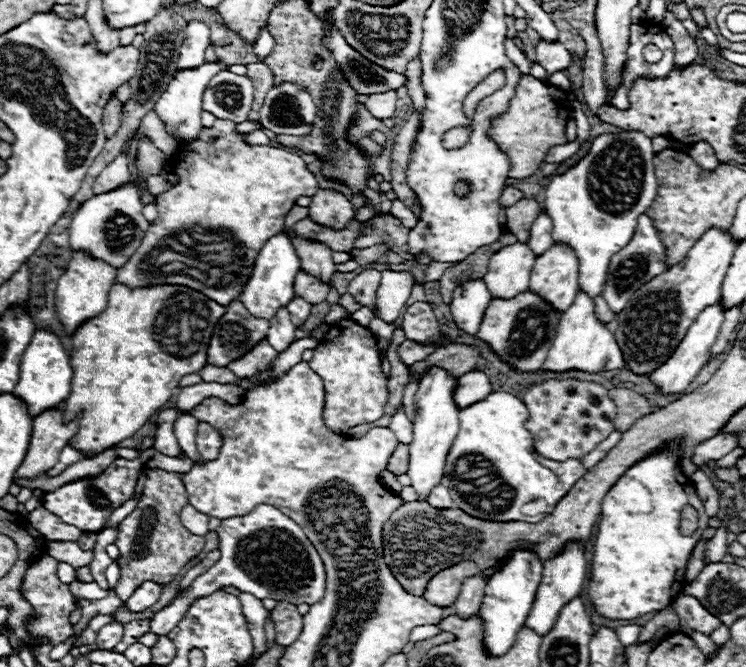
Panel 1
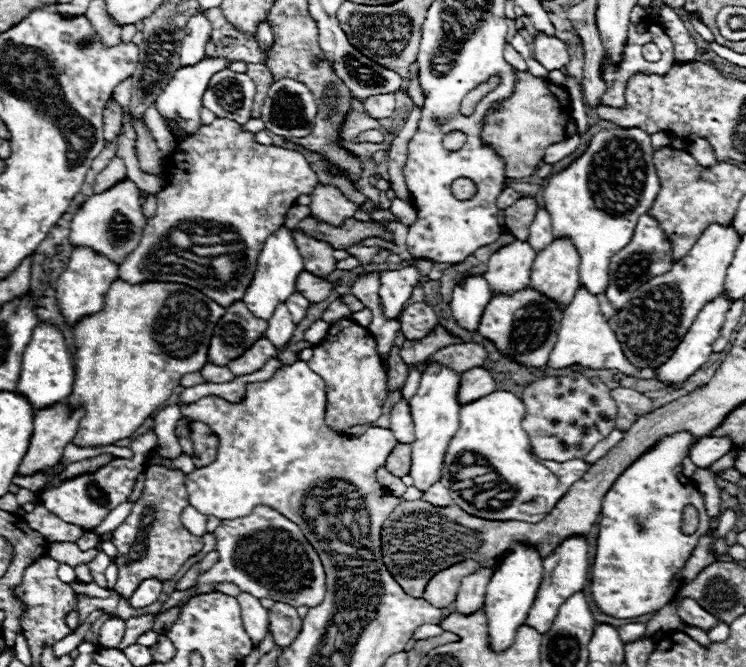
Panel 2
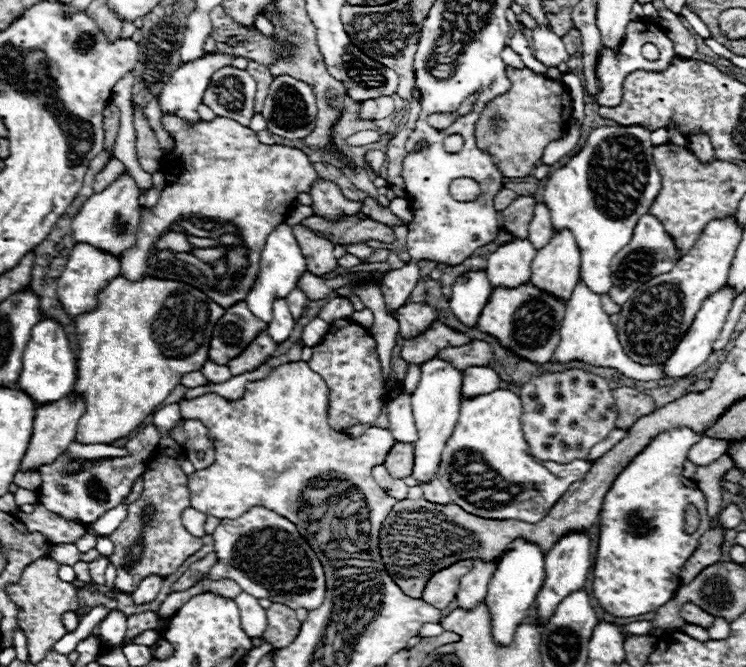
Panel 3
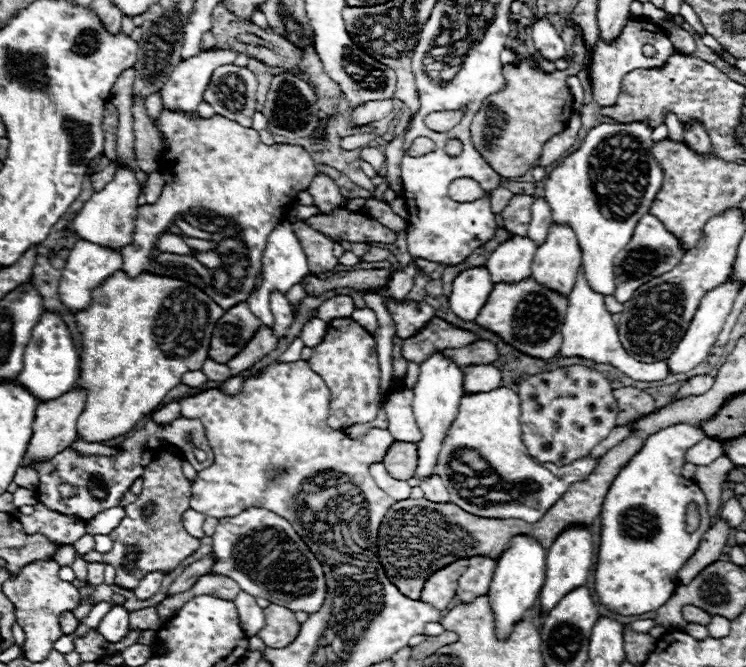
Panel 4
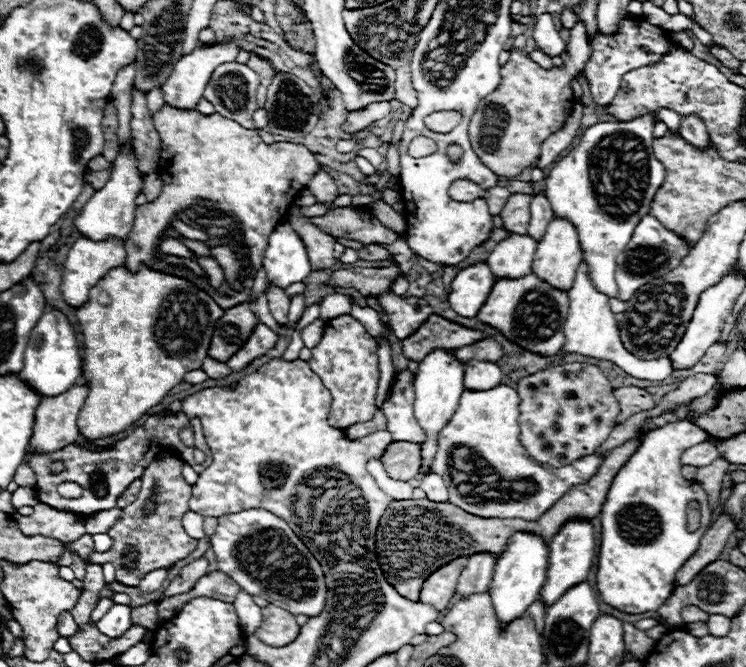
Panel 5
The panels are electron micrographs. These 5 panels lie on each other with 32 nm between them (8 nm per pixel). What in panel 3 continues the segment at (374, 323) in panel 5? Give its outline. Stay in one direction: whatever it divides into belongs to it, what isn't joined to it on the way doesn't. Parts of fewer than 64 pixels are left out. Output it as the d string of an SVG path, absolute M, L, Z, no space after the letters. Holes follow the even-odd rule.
M364 308L364 310L356 310L350 318L352 318L354 322L360 322L360 326L364 326L366 330L370 330L372 324L374 324L374 314L372 314L372 310L368 310L368 308Z

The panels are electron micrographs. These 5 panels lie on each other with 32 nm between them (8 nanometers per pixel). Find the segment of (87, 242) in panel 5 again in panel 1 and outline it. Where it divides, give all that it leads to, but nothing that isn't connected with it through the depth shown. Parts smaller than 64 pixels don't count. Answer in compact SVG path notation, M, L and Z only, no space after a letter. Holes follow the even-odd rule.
M74 252L72 260L66 268L66 272L60 276L60 282L56 286L56 312L64 324L66 332L74 332L84 320L100 314L106 308L108 290L116 280L116 268L106 264L104 260L92 258L88 252Z

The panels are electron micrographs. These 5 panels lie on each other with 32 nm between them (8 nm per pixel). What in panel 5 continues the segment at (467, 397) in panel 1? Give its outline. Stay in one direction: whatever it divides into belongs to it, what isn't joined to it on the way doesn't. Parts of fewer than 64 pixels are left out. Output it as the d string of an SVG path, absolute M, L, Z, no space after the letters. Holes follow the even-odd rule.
M470 360L464 372L464 386L472 390L488 390L502 382L502 370L494 362Z

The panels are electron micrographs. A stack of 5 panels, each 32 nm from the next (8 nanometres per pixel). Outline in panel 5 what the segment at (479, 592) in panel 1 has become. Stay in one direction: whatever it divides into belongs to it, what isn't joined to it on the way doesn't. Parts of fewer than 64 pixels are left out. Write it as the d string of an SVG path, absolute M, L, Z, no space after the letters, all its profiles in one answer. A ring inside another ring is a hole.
M492 554L468 556L468 564L458 578L458 592L462 596L468 596L474 592L488 590L488 584L494 574L494 562L496 562L496 558Z

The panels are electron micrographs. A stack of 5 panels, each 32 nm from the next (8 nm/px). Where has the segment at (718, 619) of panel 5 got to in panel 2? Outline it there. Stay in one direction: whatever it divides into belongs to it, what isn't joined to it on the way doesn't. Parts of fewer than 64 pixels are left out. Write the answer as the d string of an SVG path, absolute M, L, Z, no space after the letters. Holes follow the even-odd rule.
M718 620L720 624L716 624L710 632L708 632L708 636L710 636L710 640L712 642L716 642L716 640L724 640L724 638L728 638L728 632L730 632L730 626L724 622L724 620Z

